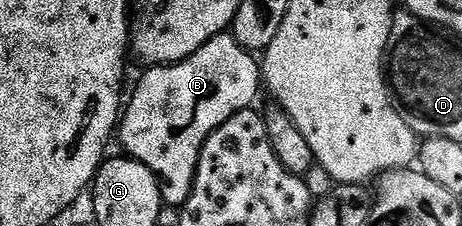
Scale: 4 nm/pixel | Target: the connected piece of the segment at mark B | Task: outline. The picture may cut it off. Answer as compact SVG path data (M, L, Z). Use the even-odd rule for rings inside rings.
M229 32L216 35L208 42L204 47L200 47L200 51L196 51L188 59L178 61L174 65L156 65L145 70L146 74L138 81L138 86L134 89L134 94L129 94L128 100L124 105L124 112L120 118L120 137L122 133L122 145L124 148L125 156L133 157L134 160L144 163L144 167L148 167L150 170L158 176L159 182L162 187L162 199L167 206L175 205L175 207L181 207L186 204L188 198L190 198L190 192L194 186L194 176L198 170L198 160L202 154L202 148L204 143L218 130L221 125L228 123L228 119L232 119L240 111L251 108L255 104L254 100L258 97L258 85L263 84L262 71L260 68L260 61L255 54L249 53L244 47L240 47L240 43L236 43L236 39Z

